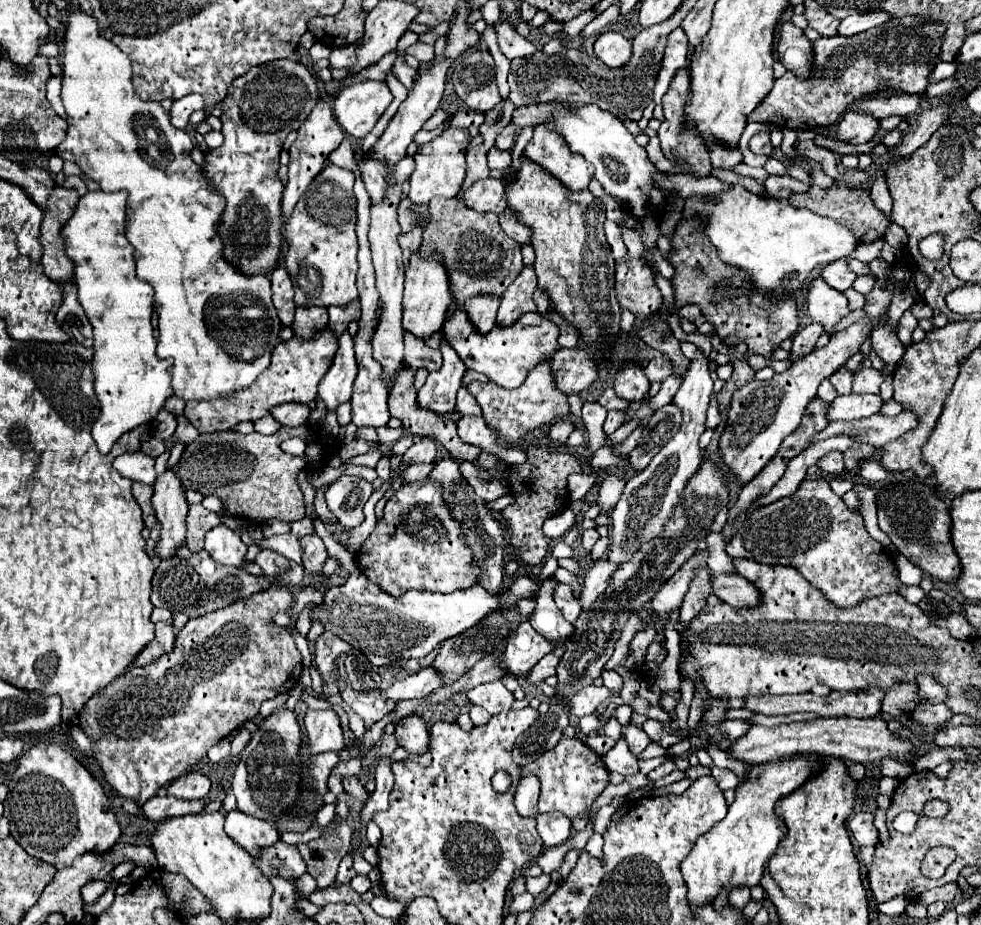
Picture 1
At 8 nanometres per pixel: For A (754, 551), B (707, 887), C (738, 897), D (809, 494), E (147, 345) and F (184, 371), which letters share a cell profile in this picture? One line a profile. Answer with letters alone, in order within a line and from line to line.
A D
B
C
E
F

